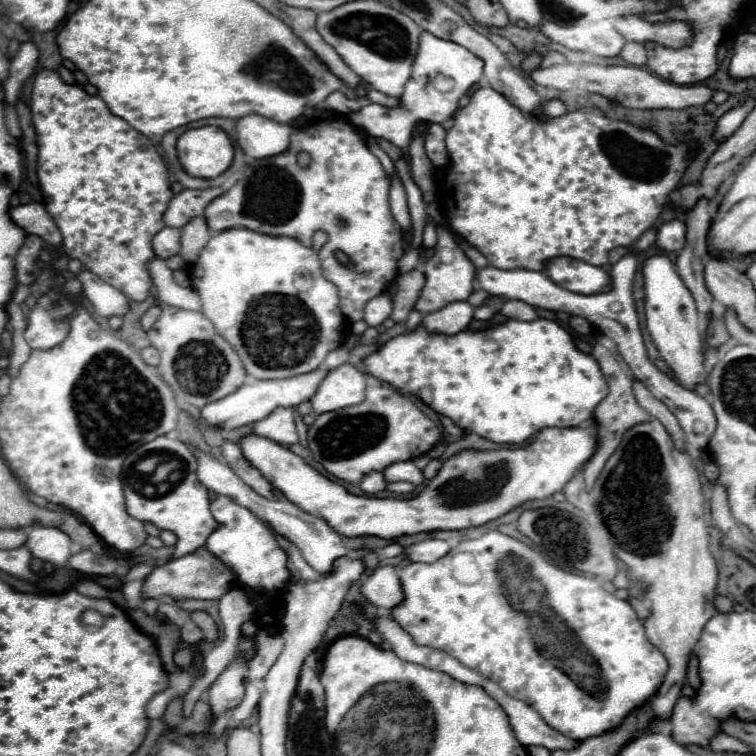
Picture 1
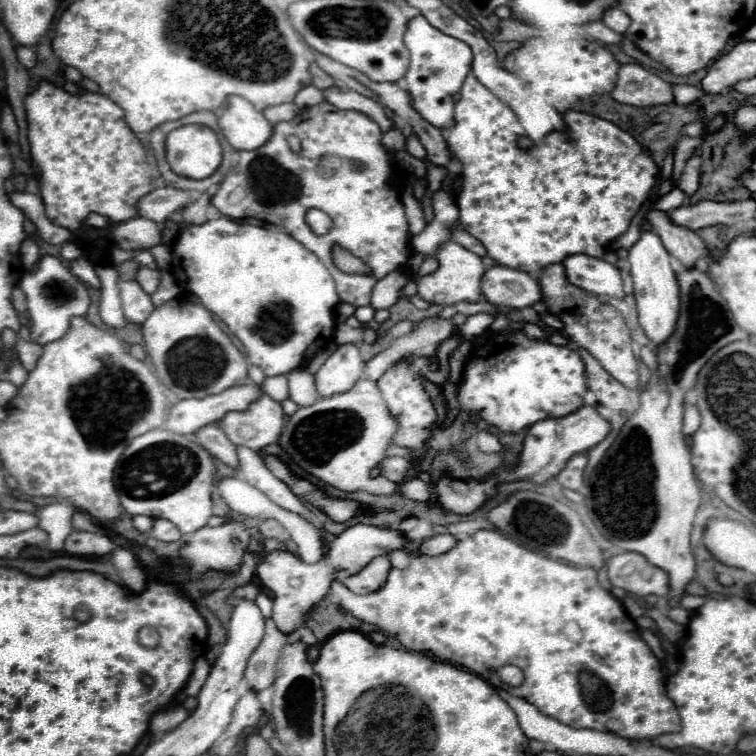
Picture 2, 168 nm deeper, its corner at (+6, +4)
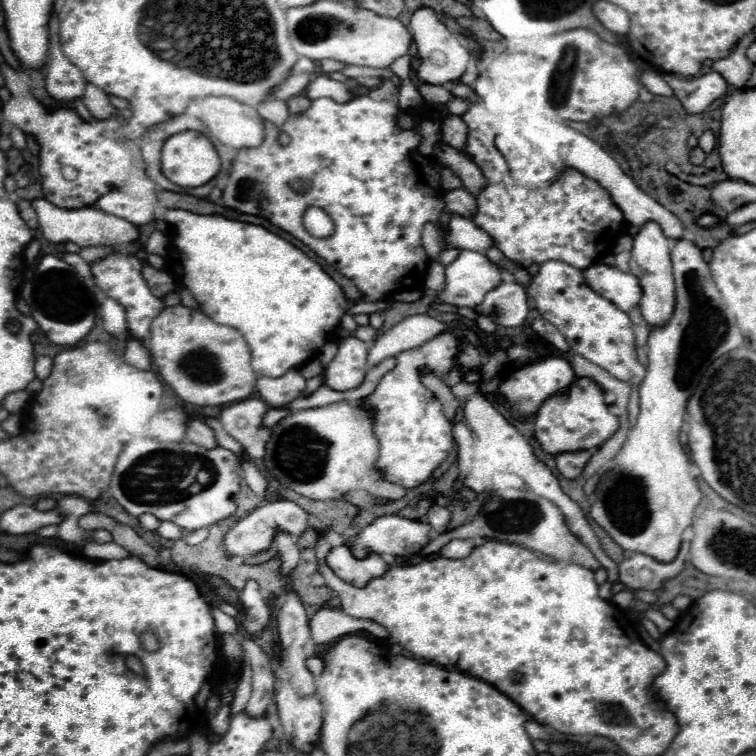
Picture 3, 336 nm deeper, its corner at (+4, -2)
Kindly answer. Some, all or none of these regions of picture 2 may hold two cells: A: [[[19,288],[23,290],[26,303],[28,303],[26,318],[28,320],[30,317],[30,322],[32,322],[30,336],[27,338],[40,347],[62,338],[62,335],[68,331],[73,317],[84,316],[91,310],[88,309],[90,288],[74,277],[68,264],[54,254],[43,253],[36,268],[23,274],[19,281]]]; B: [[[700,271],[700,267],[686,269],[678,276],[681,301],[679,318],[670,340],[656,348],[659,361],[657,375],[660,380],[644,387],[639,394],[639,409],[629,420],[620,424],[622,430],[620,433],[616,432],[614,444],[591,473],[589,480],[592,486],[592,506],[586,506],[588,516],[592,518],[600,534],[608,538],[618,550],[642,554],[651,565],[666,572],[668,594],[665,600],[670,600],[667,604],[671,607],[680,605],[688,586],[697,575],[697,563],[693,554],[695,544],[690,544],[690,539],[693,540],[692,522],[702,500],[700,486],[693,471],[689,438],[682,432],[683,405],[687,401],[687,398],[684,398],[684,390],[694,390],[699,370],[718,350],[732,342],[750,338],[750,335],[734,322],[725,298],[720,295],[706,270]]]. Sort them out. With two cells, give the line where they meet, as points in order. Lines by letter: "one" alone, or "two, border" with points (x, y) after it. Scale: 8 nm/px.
A: one
B: one

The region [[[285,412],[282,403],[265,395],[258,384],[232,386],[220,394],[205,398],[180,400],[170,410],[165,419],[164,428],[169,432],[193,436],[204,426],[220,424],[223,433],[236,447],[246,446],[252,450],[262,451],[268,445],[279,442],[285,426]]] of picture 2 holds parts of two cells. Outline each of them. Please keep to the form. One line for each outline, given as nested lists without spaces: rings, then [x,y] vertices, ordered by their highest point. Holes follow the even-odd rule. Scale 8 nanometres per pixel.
[[[247,383],[232,386],[232,388],[224,390],[224,392],[220,394],[210,395],[210,397],[180,400],[180,402],[175,404],[174,408],[170,410],[170,414],[168,414],[165,419],[164,428],[176,434],[196,435],[196,432],[204,428],[204,426],[220,424],[221,420],[225,418],[229,412],[243,412],[243,410],[248,410],[250,404],[256,402],[262,395],[265,395],[265,392],[261,386]]]
[[[262,395],[250,404],[248,410],[226,414],[220,427],[236,447],[246,446],[260,452],[268,445],[279,442],[285,421],[282,403]]]

